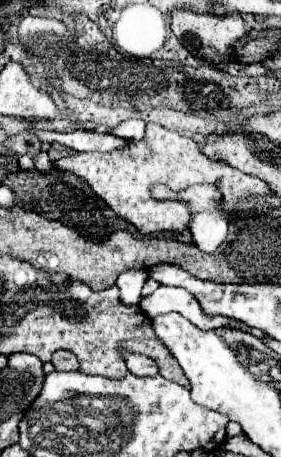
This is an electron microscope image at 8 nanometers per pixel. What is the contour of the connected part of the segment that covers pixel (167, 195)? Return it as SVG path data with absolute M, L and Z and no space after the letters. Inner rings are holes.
M152 185L152 193L156 193L158 201L174 199L188 205L192 211L190 233L198 249L216 251L216 247L226 241L228 219L222 207L222 193L216 185L192 185L180 193L174 193L164 185Z

